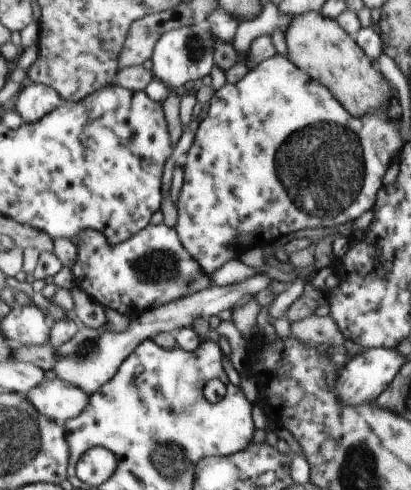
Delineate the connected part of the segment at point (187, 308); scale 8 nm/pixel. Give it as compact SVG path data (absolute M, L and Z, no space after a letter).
M255 275L255 277L243 279L235 285L227 285L227 287L207 286L191 295L187 294L179 300L170 301L165 305L148 309L142 315L132 317L127 329L121 333L111 333L111 331L101 333L101 331L82 325L72 340L55 347L55 351L59 355L59 359L57 359L59 363L55 363L53 369L50 370L57 375L59 380L77 385L77 389L81 389L85 395L90 396L112 379L120 364L135 351L141 341L152 339L157 333L174 335L181 327L189 328L191 321L197 317L207 320L225 309L231 310L247 298L255 296L258 291L266 289L267 282L268 279L265 275Z

